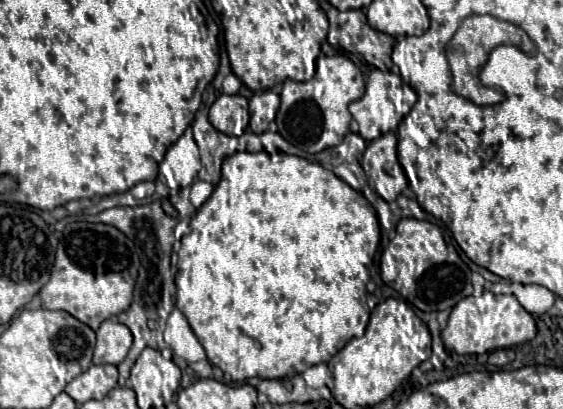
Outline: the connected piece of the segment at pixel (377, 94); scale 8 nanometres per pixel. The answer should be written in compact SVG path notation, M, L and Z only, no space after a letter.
M373 68L369 73L369 81L367 81L367 89L363 97L349 105L349 113L359 125L359 135L365 141L371 141L371 139L377 139L379 135L385 135L387 131L397 130L399 123L416 101L417 94L401 80L399 75Z

